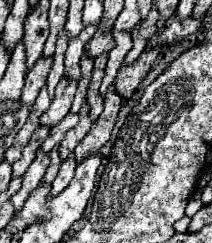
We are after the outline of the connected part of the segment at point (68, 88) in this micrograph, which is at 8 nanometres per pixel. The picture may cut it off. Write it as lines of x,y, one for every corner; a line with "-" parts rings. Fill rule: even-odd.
61,78
61,80
59,80
59,84
57,84
57,88
55,88
53,102
51,102
49,110
41,116
41,124
45,124
45,126
55,126
55,122
63,120
63,118
69,114
75,88
77,88
77,82
71,82
69,78

